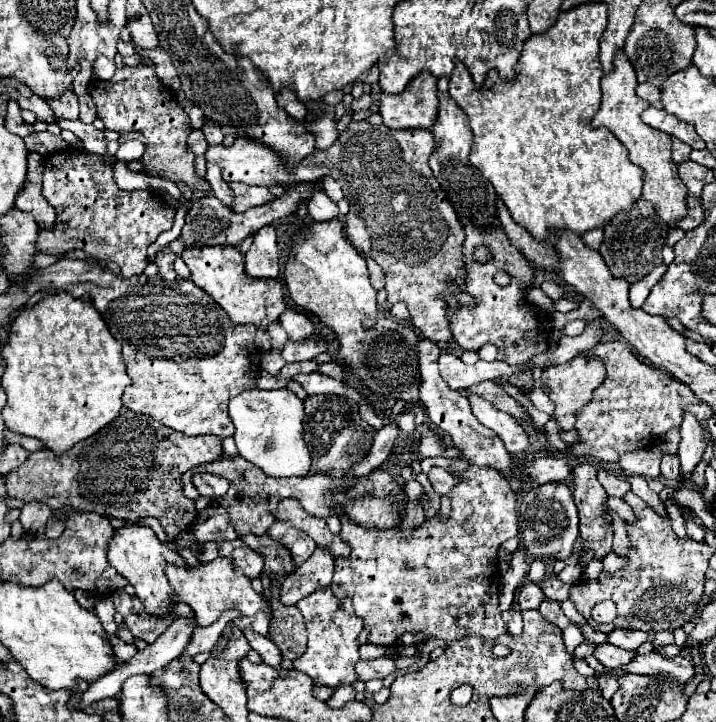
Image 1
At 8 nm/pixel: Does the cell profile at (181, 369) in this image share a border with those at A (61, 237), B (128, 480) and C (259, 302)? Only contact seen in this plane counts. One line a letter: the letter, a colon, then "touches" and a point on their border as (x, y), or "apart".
A: touches (131, 276)
B: touches (171, 428)
C: touches (220, 305)

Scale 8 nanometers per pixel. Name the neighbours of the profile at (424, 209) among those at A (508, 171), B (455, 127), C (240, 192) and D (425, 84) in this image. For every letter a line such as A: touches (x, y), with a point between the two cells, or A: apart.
A: apart
B: touches (435, 176)
C: touches (249, 184)
D: touches (405, 129)

